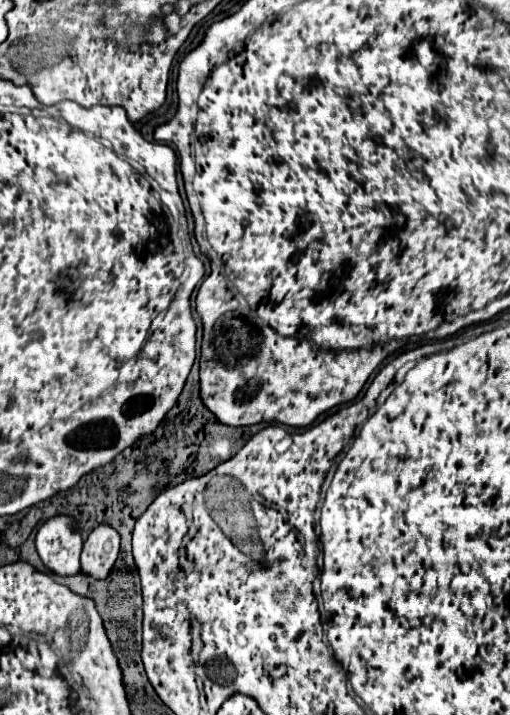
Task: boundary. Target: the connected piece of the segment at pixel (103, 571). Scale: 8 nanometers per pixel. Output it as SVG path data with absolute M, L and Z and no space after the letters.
M97 526L81 552L81 572L101 580L107 578L119 556L119 534L111 526Z

